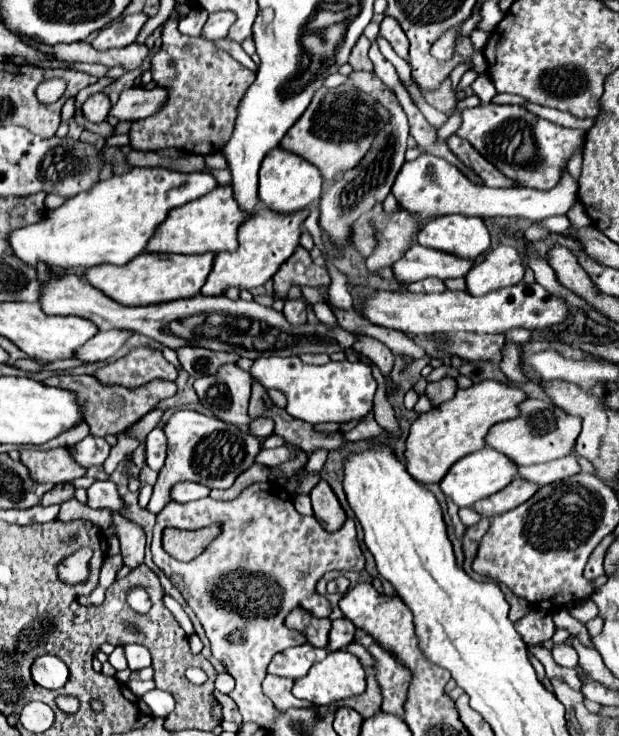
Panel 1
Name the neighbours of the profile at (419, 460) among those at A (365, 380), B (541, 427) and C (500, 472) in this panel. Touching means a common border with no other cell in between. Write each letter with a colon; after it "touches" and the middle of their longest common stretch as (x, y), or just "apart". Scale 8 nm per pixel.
A: apart
B: touches (504, 420)
C: touches (458, 460)

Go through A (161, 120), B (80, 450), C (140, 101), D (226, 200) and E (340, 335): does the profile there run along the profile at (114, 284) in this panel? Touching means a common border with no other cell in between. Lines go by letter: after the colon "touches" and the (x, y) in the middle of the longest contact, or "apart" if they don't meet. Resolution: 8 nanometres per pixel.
A: apart
B: apart
C: apart
D: touches (181, 253)
E: touches (136, 305)

